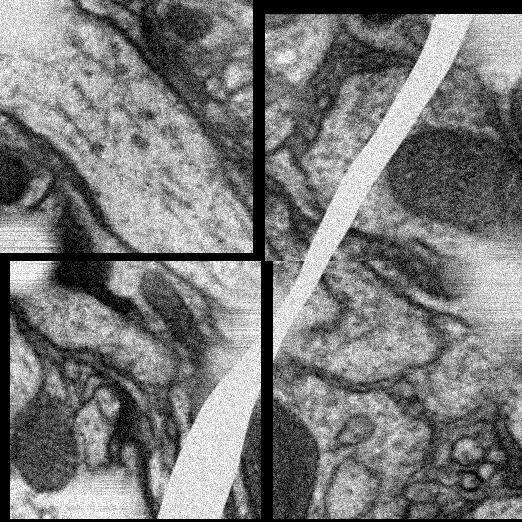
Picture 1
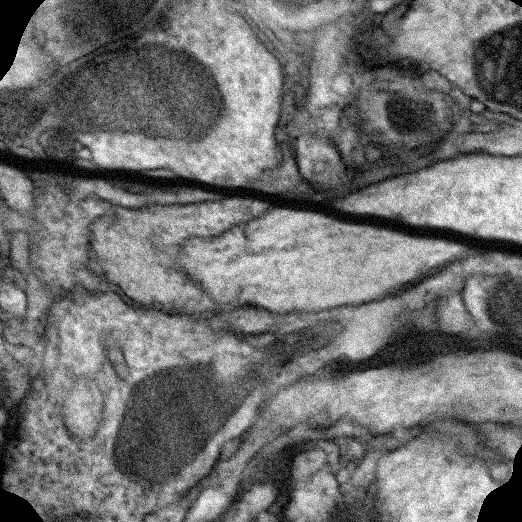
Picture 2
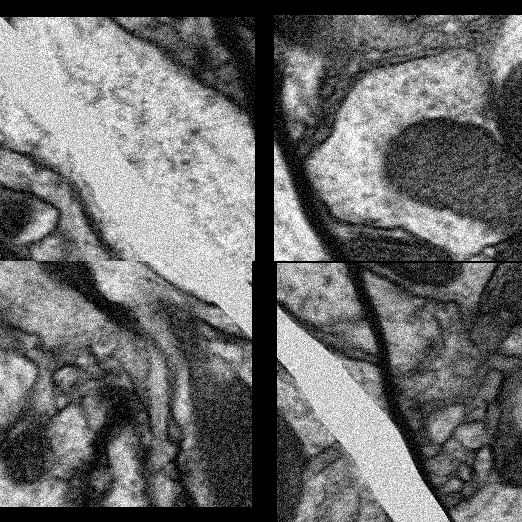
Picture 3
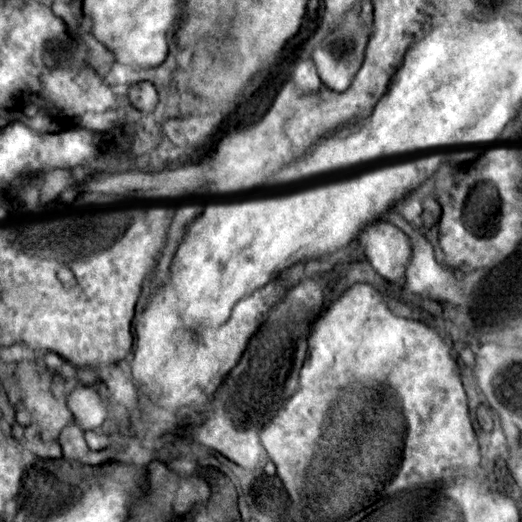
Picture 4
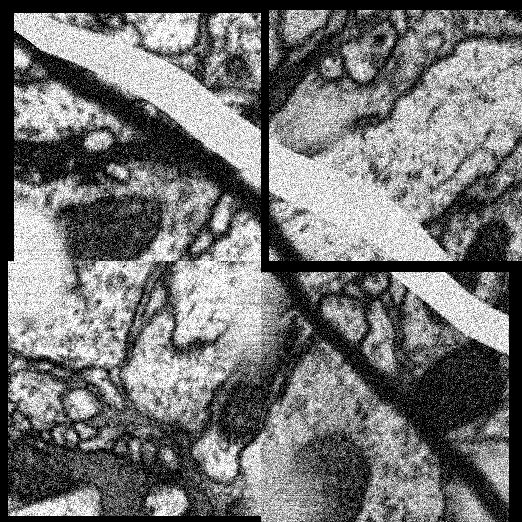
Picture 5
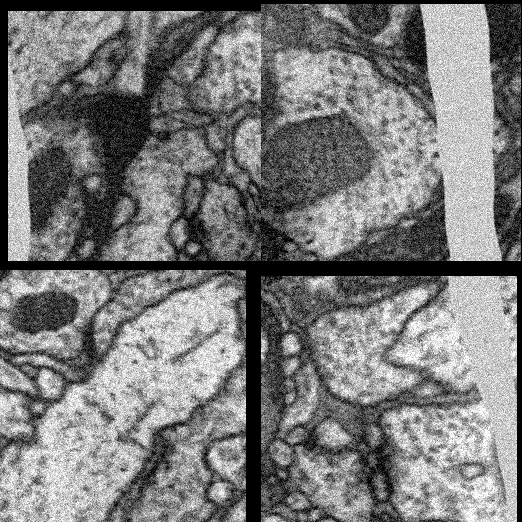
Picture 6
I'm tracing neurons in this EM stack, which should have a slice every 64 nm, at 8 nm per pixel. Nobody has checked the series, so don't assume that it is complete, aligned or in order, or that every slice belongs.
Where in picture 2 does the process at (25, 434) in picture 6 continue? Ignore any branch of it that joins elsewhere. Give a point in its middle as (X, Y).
(316, 157)

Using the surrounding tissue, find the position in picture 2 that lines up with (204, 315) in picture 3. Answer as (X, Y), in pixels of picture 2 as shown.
(273, 327)

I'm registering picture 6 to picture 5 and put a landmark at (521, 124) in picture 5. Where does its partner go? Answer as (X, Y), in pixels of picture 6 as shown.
(169, 300)

